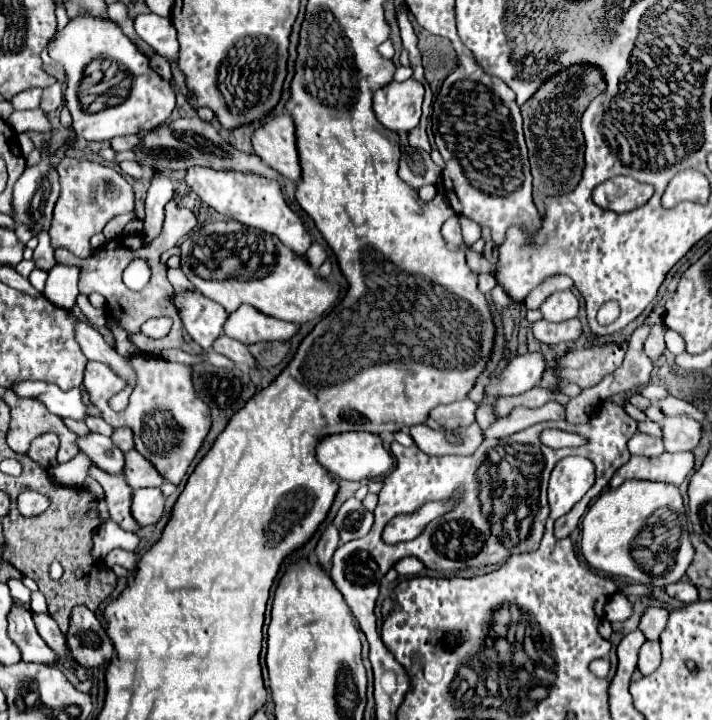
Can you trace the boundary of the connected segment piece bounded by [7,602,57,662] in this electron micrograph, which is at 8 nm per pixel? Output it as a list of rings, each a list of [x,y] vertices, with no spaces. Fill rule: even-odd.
[[[15,602],[7,614],[7,634],[21,650],[25,662],[53,662],[57,658],[57,654],[37,634],[31,612],[21,602]]]

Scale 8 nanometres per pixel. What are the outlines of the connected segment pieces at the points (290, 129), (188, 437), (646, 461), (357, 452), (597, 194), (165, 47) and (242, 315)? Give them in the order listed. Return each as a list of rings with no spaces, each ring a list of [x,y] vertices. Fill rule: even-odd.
[[[289,114],[273,116],[251,136],[255,154],[281,176],[301,182],[301,164],[295,138],[295,122]]]
[[[135,354],[129,358],[129,364],[137,374],[137,384],[133,386],[125,412],[113,412],[107,406],[109,398],[127,386],[127,380],[123,380],[111,366],[105,366],[103,362],[87,362],[83,386],[89,394],[91,404],[101,412],[103,420],[111,426],[131,428],[135,450],[143,458],[149,458],[149,462],[167,482],[179,484],[197,450],[201,448],[205,434],[209,432],[209,406],[205,406],[205,402],[195,392],[191,380],[193,368],[151,354]]]
[[[663,452],[657,458],[641,458],[631,456],[627,464],[623,464],[611,478],[609,486],[617,488],[625,480],[639,478],[639,480],[655,480],[655,482],[669,482],[679,486],[693,470],[695,456],[693,452]]]
[[[341,432],[341,434],[329,434],[319,440],[317,444],[317,462],[335,478],[341,480],[373,480],[385,476],[391,466],[393,458],[387,448],[383,448],[383,442],[379,436],[369,432]]]
[[[615,176],[593,190],[593,202],[603,210],[629,212],[647,204],[653,196],[651,184],[641,184],[629,176]]]
[[[153,12],[139,14],[135,18],[135,32],[143,42],[147,42],[167,62],[175,62],[179,58],[177,34],[169,18],[161,18]]]
[[[241,304],[235,312],[231,312],[225,320],[223,332],[229,338],[235,338],[245,344],[265,342],[265,340],[289,340],[299,330],[297,324],[277,322],[255,310],[249,304]]]

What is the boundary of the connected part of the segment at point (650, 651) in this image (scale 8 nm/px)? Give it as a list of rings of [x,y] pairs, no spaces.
[[[646,641],[638,655],[638,669],[644,675],[652,674],[660,665],[661,650],[659,641]]]

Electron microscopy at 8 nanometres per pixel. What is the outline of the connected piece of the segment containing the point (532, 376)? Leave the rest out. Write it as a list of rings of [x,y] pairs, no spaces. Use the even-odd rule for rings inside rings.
[[[523,354],[515,356],[501,374],[493,376],[485,388],[485,394],[491,398],[517,396],[537,386],[545,370],[545,360],[541,354]]]

